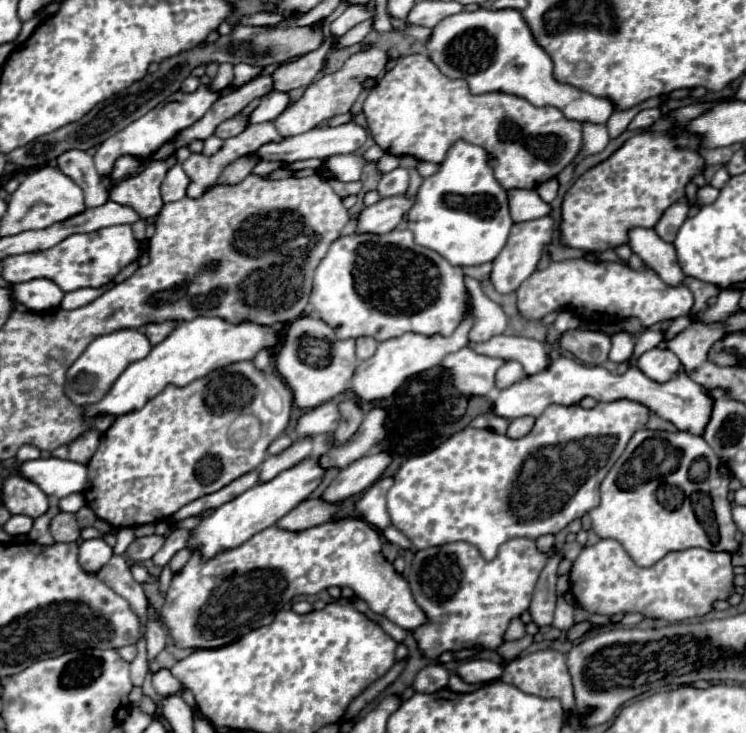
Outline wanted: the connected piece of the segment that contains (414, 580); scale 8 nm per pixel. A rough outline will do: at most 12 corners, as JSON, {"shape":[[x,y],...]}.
{"shape":[[514,538],[418,550],[420,652],[496,650],[548,556]]}

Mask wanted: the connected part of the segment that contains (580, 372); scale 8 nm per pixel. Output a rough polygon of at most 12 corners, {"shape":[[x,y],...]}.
{"shape":[[560,356],[496,394],[516,420],[546,406],[632,400],[678,430],[702,434],[712,400],[680,370],[658,384]]}

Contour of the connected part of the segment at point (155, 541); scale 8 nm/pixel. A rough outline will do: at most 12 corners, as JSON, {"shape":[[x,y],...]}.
{"shape":[[162,536],[134,540],[126,558],[130,562],[150,560],[164,544]]}

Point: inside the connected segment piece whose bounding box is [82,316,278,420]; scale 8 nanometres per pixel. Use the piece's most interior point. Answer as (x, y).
(193, 349)

